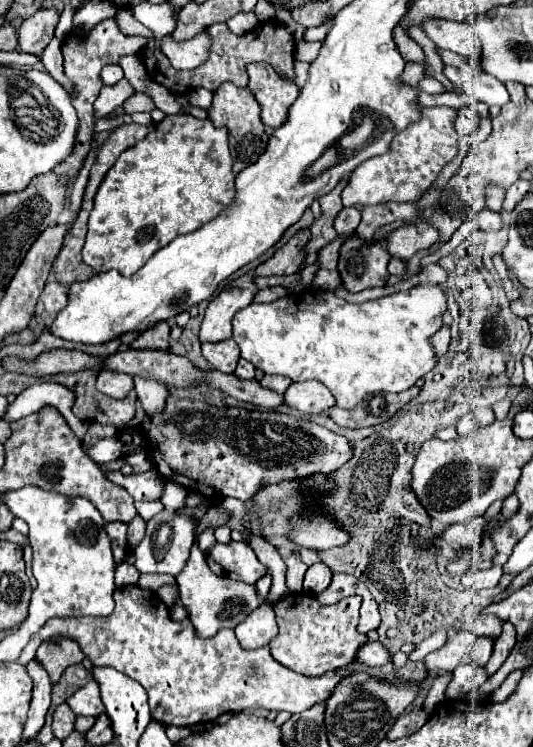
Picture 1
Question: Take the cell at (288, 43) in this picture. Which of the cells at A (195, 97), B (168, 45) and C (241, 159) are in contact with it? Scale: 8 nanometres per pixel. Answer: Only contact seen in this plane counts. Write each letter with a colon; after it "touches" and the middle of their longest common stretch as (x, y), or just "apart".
A: touches (201, 87)
B: touches (188, 68)
C: touches (230, 83)

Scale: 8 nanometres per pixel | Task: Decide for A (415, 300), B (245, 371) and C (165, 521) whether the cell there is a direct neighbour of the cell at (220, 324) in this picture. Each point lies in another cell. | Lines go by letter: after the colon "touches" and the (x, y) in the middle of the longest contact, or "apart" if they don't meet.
A: touches (234, 316)
B: apart
C: apart

